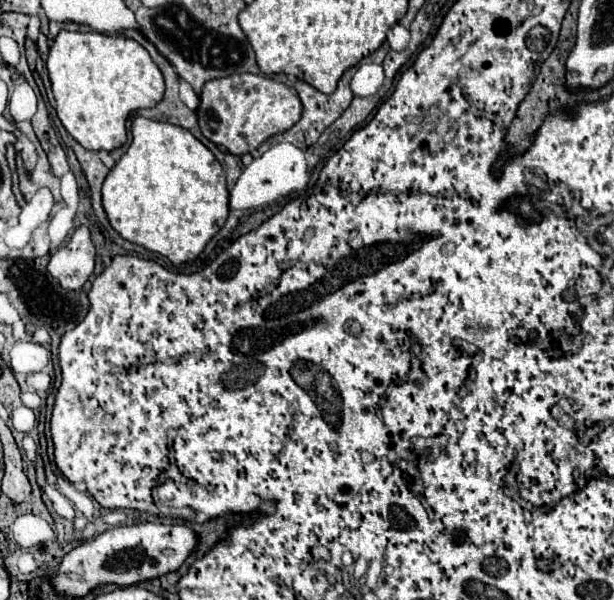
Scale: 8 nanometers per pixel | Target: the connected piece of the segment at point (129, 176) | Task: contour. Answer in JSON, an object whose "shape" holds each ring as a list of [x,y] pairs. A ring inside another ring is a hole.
{"shape":[[[135,117],[133,141],[109,171],[103,185],[103,207],[111,227],[127,241],[165,255],[171,263],[193,261],[225,225],[229,191],[217,157],[187,129]]]}

